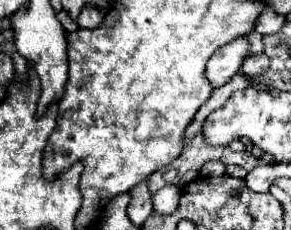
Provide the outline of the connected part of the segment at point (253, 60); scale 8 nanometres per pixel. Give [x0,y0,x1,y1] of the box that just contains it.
[242,53,268,77]

